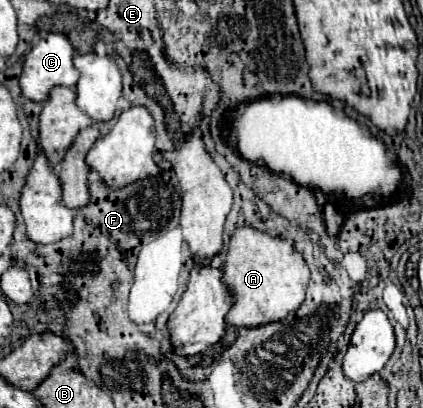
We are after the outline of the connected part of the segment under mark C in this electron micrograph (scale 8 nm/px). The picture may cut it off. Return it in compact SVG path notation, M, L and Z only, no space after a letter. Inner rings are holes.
M48 33L44 35L32 49L30 53L26 55L24 59L24 65L22 65L22 75L20 75L20 89L22 89L22 95L30 101L46 101L48 97L48 91L54 87L54 85L66 85L66 87L72 87L76 85L78 81L78 71L72 63L74 59L74 49L68 41L66 35L62 33Z

